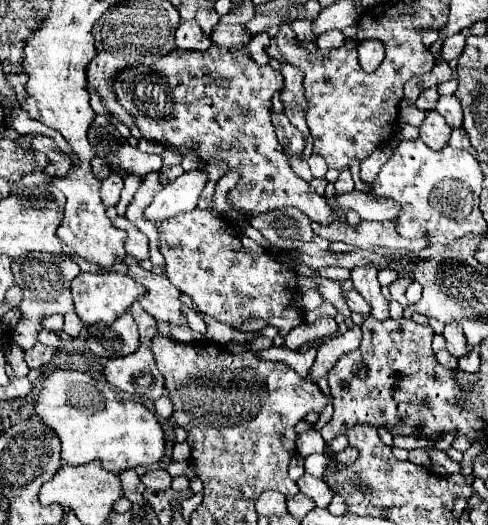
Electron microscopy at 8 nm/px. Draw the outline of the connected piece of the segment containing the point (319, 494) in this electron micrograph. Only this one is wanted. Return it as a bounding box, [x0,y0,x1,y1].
[298,474,332,508]

